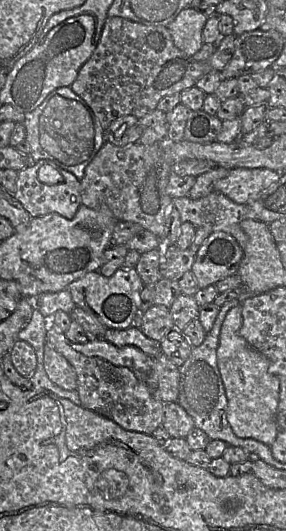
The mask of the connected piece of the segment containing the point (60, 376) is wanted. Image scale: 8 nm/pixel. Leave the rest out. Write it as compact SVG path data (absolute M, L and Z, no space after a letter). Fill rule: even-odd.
M47 341L44 346L43 364L53 383L66 390L77 390L77 375L73 366Z

